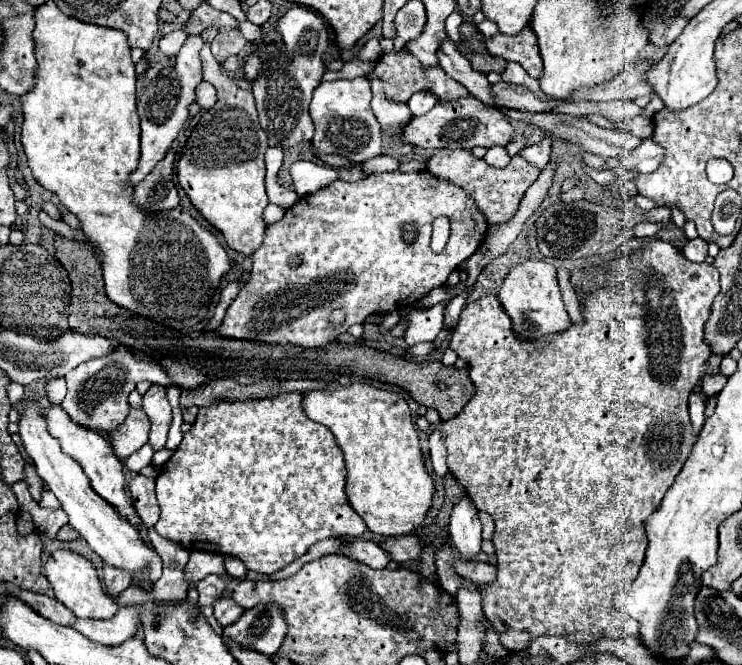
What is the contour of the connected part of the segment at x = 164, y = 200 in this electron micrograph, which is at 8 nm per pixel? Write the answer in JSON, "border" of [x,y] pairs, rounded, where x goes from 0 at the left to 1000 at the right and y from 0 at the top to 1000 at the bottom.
{"border":[[[229,226],[210,250],[197,271],[183,277],[181,301],[197,316],[226,316],[237,313],[243,304],[237,277],[235,277],[235,238],[237,232]]]}

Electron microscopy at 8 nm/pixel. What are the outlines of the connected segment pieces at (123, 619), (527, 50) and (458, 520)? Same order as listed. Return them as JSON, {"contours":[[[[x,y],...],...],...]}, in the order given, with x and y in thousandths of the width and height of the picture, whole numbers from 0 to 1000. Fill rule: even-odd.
{"contours":[[[[199,905],[191,914],[189,911],[175,911],[175,914],[162,914],[162,920],[148,929],[148,932],[121,932],[121,929],[102,929],[97,944],[111,950],[127,965],[146,968],[146,971],[159,971],[167,962],[178,959],[186,944],[191,941],[189,935],[189,920],[191,917],[210,917],[210,908]]],[[[706,42],[695,54],[685,54],[685,51],[671,48],[668,54],[655,57],[655,72],[666,84],[698,93],[717,117],[730,114],[733,102],[730,102],[728,72],[725,72],[725,60],[722,60],[717,42]]],[[[625,743],[617,755],[612,755],[606,770],[606,812],[625,833],[639,836],[647,830],[650,803],[644,767],[636,758],[636,749]]]]}

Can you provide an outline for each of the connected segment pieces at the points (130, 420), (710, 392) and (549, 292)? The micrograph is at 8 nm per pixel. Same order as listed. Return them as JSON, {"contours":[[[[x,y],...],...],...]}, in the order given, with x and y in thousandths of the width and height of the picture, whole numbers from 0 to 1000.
{"contours":[[[[175,614],[170,632],[148,653],[154,683],[159,689],[173,689],[175,683],[181,683],[199,665],[199,647],[202,647],[199,626],[191,617]]],[[[965,559],[965,562],[951,562],[951,565],[946,565],[946,592],[949,592],[949,598],[951,598],[951,605],[954,602],[960,602],[973,583],[976,583],[976,577],[978,577],[978,565],[976,562],[970,562],[970,559]]],[[[704,391],[693,400],[693,406],[682,415],[674,439],[671,454],[677,457],[679,469],[690,481],[693,505],[701,511],[728,511],[739,502],[749,502],[768,487],[763,460],[757,454],[755,430],[749,421],[749,403],[736,391]]]]}

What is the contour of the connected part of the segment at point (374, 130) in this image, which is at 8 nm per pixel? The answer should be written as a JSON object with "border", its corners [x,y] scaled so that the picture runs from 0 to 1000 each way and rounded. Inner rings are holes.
{"border":[[[496,117],[434,123],[423,135],[423,144],[418,153],[418,174],[426,189],[420,217],[431,229],[464,235],[480,247],[488,247],[504,235],[512,235],[515,229],[512,186],[499,162],[499,150],[501,150],[501,138],[499,138]]]}

